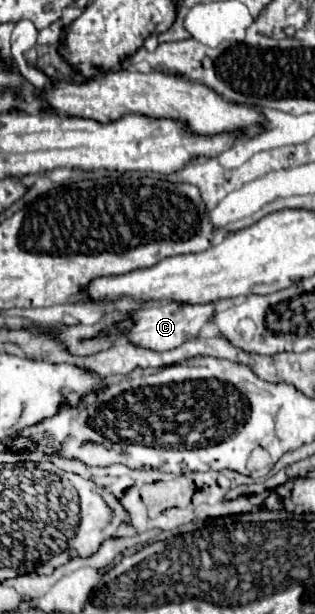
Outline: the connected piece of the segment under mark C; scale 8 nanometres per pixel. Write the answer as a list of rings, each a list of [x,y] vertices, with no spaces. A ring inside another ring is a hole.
[[[146,303],[136,311],[136,323],[132,327],[132,331],[128,333],[130,341],[134,345],[140,347],[150,347],[154,351],[168,351],[168,349],[176,349],[182,343],[186,343],[188,339],[194,339],[198,335],[198,331],[208,325],[212,321],[214,315],[214,303]]]

